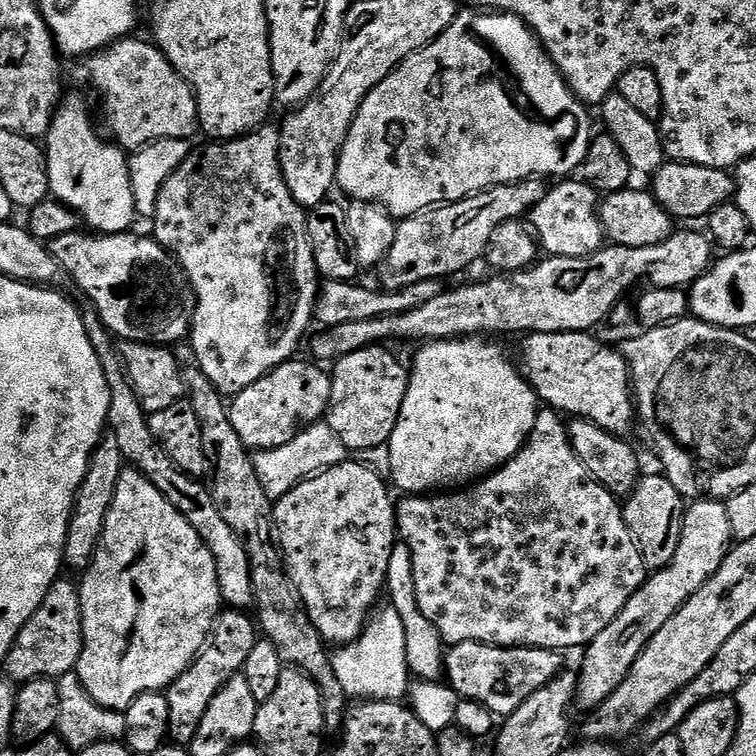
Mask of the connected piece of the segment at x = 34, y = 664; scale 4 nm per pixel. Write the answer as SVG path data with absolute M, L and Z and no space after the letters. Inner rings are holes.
M58 578L52 583L42 606L38 606L30 622L22 626L18 638L12 643L12 649L8 651L8 657L2 661L3 675L17 685L38 678L57 681L73 671L80 661L84 645L80 589L75 579L64 579Z

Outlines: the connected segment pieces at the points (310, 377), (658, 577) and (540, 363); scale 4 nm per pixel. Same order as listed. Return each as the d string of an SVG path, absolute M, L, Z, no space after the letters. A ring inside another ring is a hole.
M293 358L286 364L279 364L273 372L246 386L231 397L228 413L234 430L250 450L286 446L301 428L315 424L328 411L330 402L331 375L315 363L307 364L301 358Z
M698 500L687 505L682 526L682 542L678 542L678 550L674 558L665 568L657 568L645 579L642 587L622 606L618 618L598 634L583 649L584 669L579 669L576 677L576 704L584 710L597 708L630 674L630 666L638 662L642 650L686 606L686 602L702 586L706 586L709 578L716 573L718 566L728 556L728 549L733 547L730 530L730 514L724 500Z
M530 332L523 337L520 344L518 364L525 380L536 392L537 401L544 400L549 409L555 410L568 418L589 420L602 430L617 434L628 434L637 419L632 395L632 378L628 375L628 363L624 361L623 351L607 348L600 340L595 340L592 332L555 332L542 334Z

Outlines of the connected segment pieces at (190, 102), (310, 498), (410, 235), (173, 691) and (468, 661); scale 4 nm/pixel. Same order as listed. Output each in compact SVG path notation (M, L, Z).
M136 39L118 40L86 60L93 86L104 95L104 112L108 115L109 130L116 135L115 143L125 150L137 150L160 139L191 141L200 128L200 111L194 90L182 78L182 74L178 74L178 70L168 60L168 55L161 52L155 43Z
M349 458L294 486L290 494L274 504L274 523L280 551L284 553L284 565L300 592L306 614L310 614L310 622L314 622L320 637L332 646L352 644L364 633L370 613L377 607L376 599L386 588L387 566L392 547L398 541L398 533L396 504L384 480L381 473L367 464L357 464L355 459Z
M533 178L530 180L519 180L513 184L499 184L493 188L488 188L484 192L478 192L475 196L468 196L465 200L457 200L450 204L443 206L437 206L434 208L428 208L425 212L419 212L413 216L403 217L396 225L396 233L394 234L394 246L390 246L390 254L386 254L386 258L380 263L378 269L378 275L380 275L379 287L386 292L403 292L406 286L414 286L418 282L426 282L427 280L439 280L443 281L444 276L452 276L455 272L460 272L463 268L468 268L476 259L483 257L488 250L488 243L490 238L494 234L494 230L498 230L498 226L502 226L502 222L510 222L511 220L519 220L527 217L534 206L538 206L538 202L542 202L542 198L546 198L548 193L549 185L545 183L543 179Z
M228 608L227 610L221 611L214 622L212 633L208 636L208 643L205 644L204 649L196 655L194 662L187 670L182 674L178 674L176 681L166 689L168 705L170 706L168 740L171 743L181 746L191 744L194 734L198 734L198 726L202 726L202 717L206 715L206 709L210 706L214 694L218 694L218 690L222 690L222 686L226 686L226 682L230 682L230 678L234 678L243 673L246 657L250 654L250 650L254 650L257 639L258 625L247 611L238 608Z
M462 642L447 649L444 658L446 680L461 700L473 700L503 718L514 714L534 690L560 675L564 660L555 648L499 648L493 644Z

